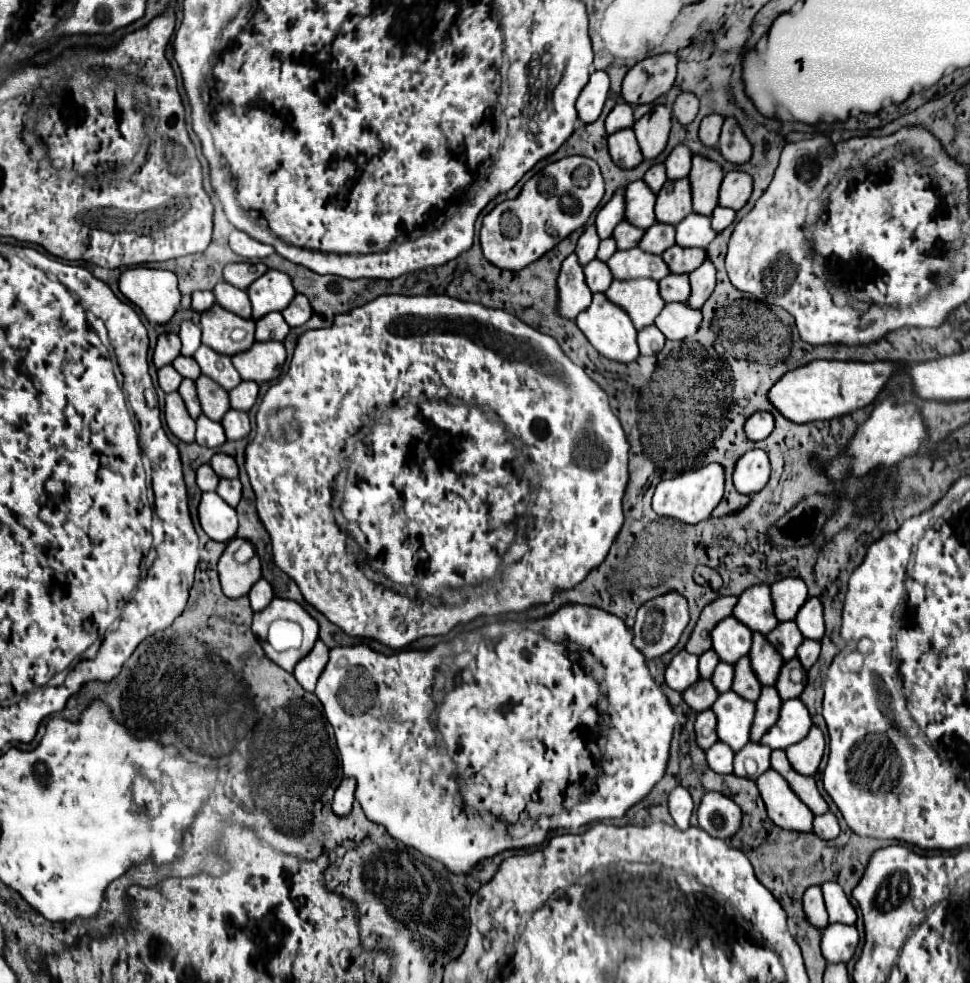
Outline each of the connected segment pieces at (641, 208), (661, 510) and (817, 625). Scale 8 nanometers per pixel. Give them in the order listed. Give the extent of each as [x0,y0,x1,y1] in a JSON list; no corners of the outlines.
[[625,180,657,230],[653,462,725,524],[795,598,825,640]]

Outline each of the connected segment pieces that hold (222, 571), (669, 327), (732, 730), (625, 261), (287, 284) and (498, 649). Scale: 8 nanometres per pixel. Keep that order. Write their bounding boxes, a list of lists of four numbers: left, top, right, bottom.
[[217,538,261,598],[655,302,701,340],[711,692,755,752],[607,246,669,280],[247,270,297,320],[315,604,677,874]]

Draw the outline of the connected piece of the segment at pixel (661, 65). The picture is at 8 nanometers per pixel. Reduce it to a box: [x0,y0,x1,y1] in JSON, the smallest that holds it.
[623,54,677,104]

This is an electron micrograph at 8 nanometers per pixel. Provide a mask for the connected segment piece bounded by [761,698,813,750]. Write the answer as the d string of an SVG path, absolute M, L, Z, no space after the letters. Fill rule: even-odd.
M791 698L785 700L781 706L781 714L773 730L769 730L763 738L761 744L769 746L771 750L785 750L791 744L797 744L805 734L811 730L813 722L809 716L807 706L801 702L801 698Z

